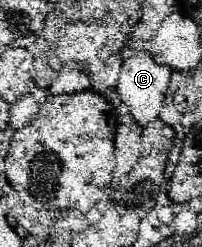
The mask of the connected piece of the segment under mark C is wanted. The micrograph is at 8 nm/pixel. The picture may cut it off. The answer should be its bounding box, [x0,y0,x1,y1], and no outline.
[116,52,172,126]

